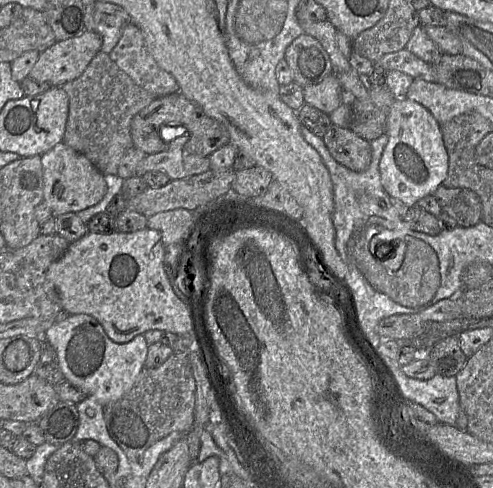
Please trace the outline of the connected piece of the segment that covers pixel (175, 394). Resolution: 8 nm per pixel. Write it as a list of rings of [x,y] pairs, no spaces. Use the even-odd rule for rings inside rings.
[[[173,352],[156,368],[143,367],[132,389],[121,399],[103,406],[110,437],[130,462],[141,462],[143,454],[155,442],[174,431],[187,433],[194,424],[196,382],[187,352]]]

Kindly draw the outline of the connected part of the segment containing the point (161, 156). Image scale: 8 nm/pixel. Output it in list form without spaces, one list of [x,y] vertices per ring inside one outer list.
[[[187,133],[181,134],[166,150],[146,155],[138,164],[134,176],[142,177],[147,172],[161,171],[166,173],[170,180],[178,180],[193,175],[202,174],[210,169],[208,157],[187,154],[183,145],[188,141]]]

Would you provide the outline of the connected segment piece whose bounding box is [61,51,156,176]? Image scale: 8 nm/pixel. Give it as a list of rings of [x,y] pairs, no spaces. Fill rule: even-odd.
[[[102,51],[91,60],[79,78],[61,87],[69,97],[69,113],[63,142],[88,158],[103,176],[116,175],[123,155],[134,147],[130,133],[132,119],[156,99],[155,96],[138,86],[112,61],[109,54]]]

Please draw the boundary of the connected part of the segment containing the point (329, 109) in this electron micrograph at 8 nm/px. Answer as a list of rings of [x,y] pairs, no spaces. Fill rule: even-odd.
[[[331,74],[318,84],[304,87],[304,102],[329,115],[341,105],[342,90],[337,76]]]

